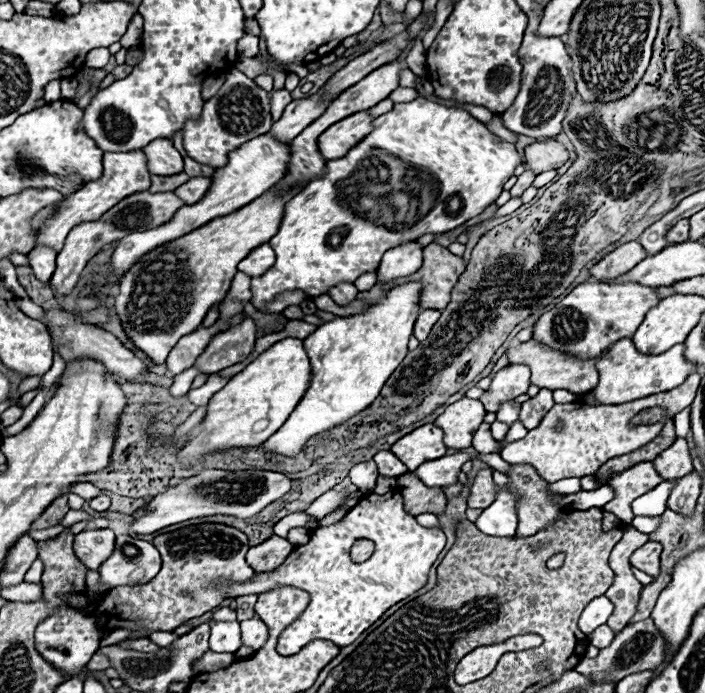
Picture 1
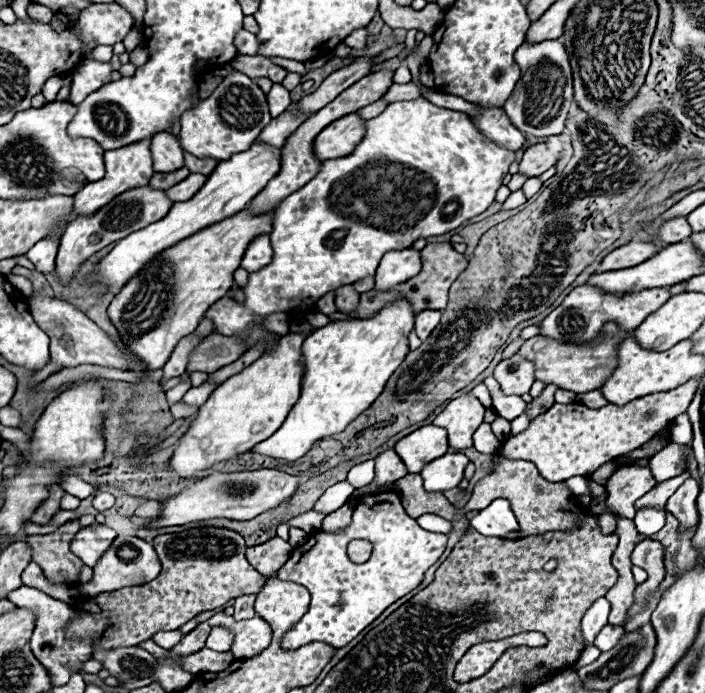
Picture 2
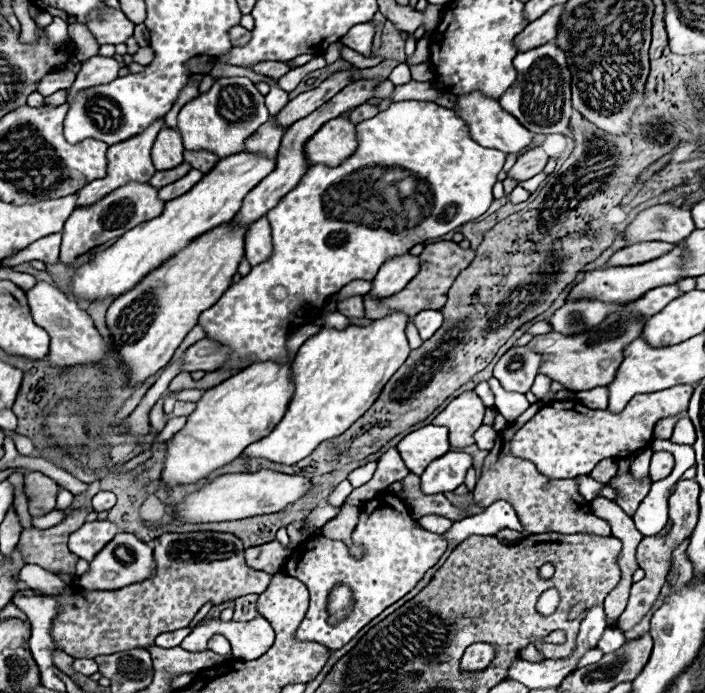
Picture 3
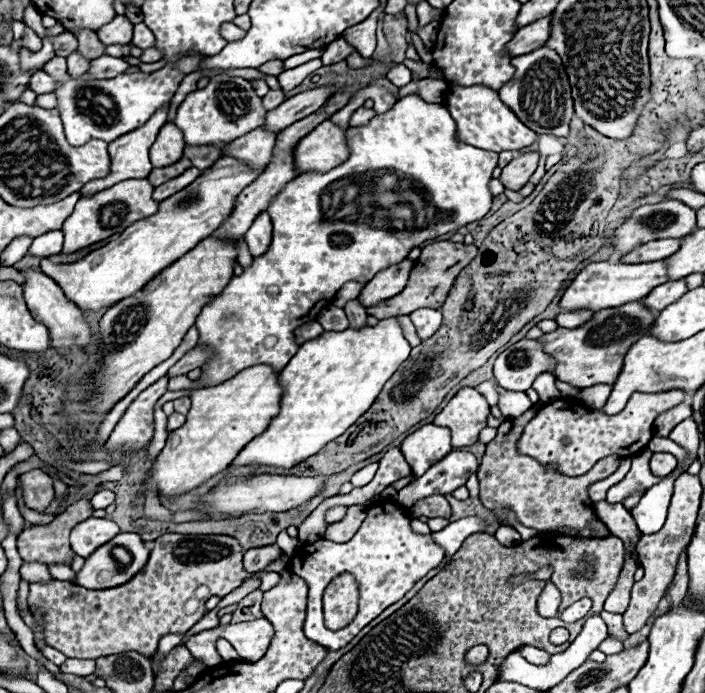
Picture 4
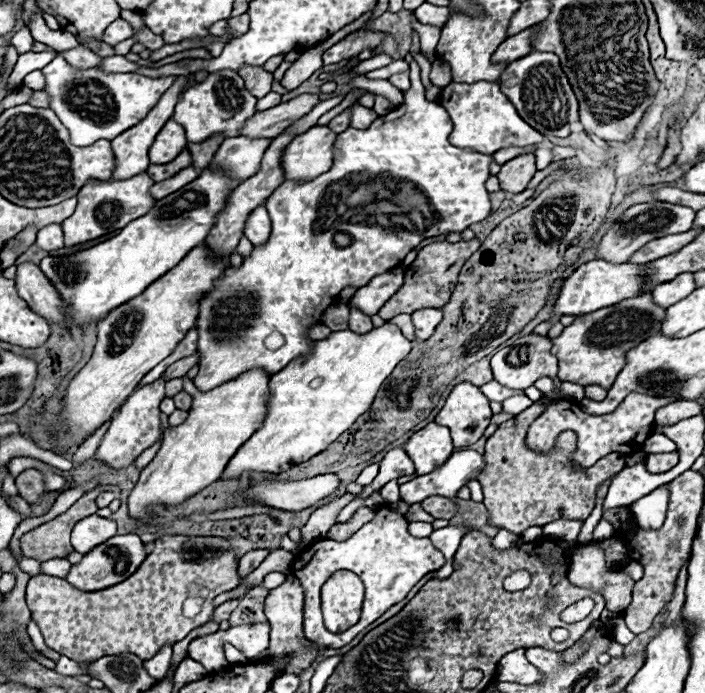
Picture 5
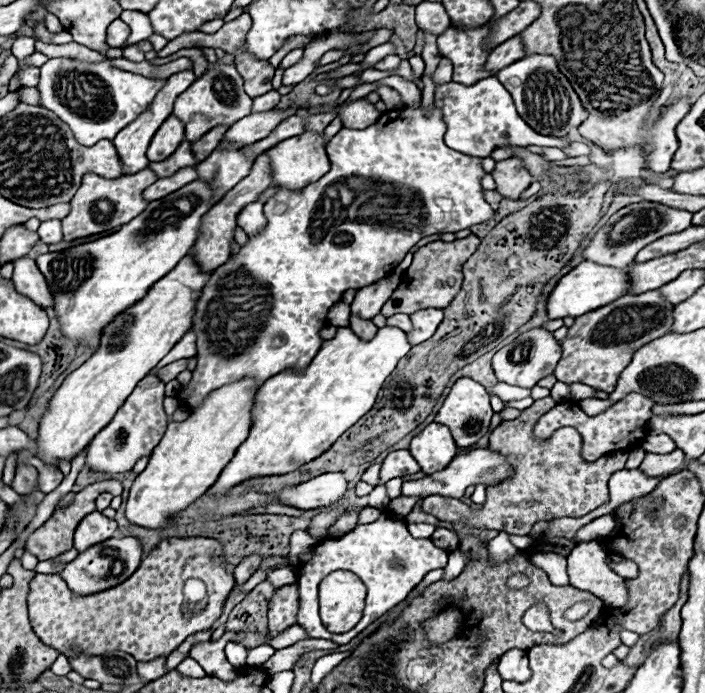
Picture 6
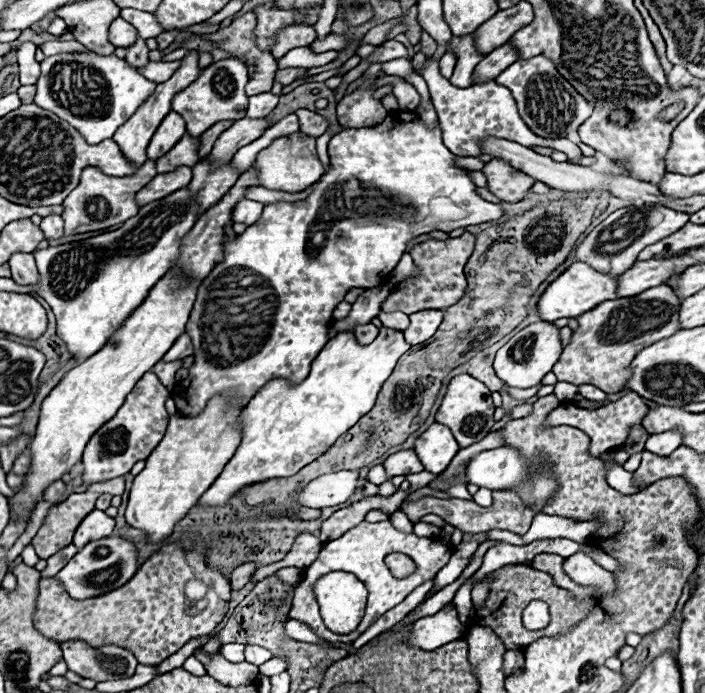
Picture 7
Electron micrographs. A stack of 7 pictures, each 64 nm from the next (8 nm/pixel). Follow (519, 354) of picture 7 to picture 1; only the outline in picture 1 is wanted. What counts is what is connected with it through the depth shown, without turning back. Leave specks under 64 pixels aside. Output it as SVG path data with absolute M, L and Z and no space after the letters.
M508 364L494 378L490 388L480 396L486 412L496 412L500 404L524 394L530 386L530 368L522 364Z

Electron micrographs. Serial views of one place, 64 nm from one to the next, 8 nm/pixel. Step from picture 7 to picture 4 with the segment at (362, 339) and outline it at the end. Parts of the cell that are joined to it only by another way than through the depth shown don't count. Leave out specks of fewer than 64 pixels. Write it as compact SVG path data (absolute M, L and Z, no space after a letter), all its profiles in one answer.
M350 300L344 304L344 312L350 320L350 328L364 328L366 326L366 308L360 304L360 300Z

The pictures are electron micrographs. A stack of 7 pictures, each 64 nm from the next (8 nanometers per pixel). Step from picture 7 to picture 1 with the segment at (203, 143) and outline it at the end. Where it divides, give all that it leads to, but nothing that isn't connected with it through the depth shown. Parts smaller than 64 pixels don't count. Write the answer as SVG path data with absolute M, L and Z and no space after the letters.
M188 156L184 158L184 172L188 172L190 178L198 178L198 176L204 176L204 178L210 178L214 174L214 168L212 166L204 166L204 164L198 164L194 160L190 160Z

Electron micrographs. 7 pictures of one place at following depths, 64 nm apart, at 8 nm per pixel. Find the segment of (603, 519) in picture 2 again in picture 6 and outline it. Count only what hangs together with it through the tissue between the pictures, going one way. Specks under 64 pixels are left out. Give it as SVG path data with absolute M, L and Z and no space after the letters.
M550 396L536 400L530 408L522 410L518 418L502 422L490 434L488 448L492 452L500 452L508 460L508 464L512 466L512 476L508 476L500 484L486 484L486 492L492 492L492 500L514 502L514 504L484 504L480 512L474 512L460 500L452 500L444 496L428 496L422 500L422 510L436 516L438 520L446 520L446 522L464 520L466 524L476 526L476 528L504 530L508 534L526 536L538 520L579 518L586 516L594 508L606 504L610 498L608 494L610 474L624 468L628 452L622 452L622 450L610 452L608 456L602 456L594 464L588 464L580 456L582 438L572 427L562 427L546 442L536 442L532 438L532 428L536 420L544 412L548 412L548 408L554 408L554 406L556 402Z

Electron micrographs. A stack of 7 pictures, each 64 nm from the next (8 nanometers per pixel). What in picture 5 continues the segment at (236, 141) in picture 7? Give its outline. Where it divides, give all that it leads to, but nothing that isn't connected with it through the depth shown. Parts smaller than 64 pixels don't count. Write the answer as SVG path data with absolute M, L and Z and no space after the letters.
M300 94L288 102L278 104L276 108L258 112L254 120L248 120L246 126L240 130L242 136L252 138L272 138L284 132L292 122L306 116L316 104L320 102L318 94Z

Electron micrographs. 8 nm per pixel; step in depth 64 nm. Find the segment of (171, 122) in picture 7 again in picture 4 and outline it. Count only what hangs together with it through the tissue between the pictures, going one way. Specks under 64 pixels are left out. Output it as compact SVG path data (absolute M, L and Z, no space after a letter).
M166 124L150 148L150 162L154 168L176 164L176 160L182 158L182 150L184 150L182 130L176 128L174 124Z

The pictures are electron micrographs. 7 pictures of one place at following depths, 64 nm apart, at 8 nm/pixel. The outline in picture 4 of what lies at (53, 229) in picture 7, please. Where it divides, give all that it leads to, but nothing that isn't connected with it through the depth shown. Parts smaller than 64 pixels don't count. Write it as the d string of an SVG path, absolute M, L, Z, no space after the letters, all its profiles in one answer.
M52 230L52 232L46 232L44 236L34 238L28 254L38 256L38 258L50 258L50 256L60 254L60 250L62 250L62 232Z

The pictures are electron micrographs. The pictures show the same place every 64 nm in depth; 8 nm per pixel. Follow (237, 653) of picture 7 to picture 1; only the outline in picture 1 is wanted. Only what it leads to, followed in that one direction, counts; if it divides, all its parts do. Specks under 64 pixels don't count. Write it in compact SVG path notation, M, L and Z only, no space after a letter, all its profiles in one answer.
M212 622L210 634L210 648L216 652L230 652L234 654L240 648L240 626L238 622Z

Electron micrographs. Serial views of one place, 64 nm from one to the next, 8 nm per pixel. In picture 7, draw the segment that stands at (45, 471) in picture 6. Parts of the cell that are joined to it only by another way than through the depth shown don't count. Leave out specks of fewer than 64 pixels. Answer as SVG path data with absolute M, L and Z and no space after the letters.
M58 480L58 482L52 482L44 492L43 499L46 501L50 501L54 504L59 504L64 501L66 498L63 497L63 493L65 492L65 483L62 480Z

